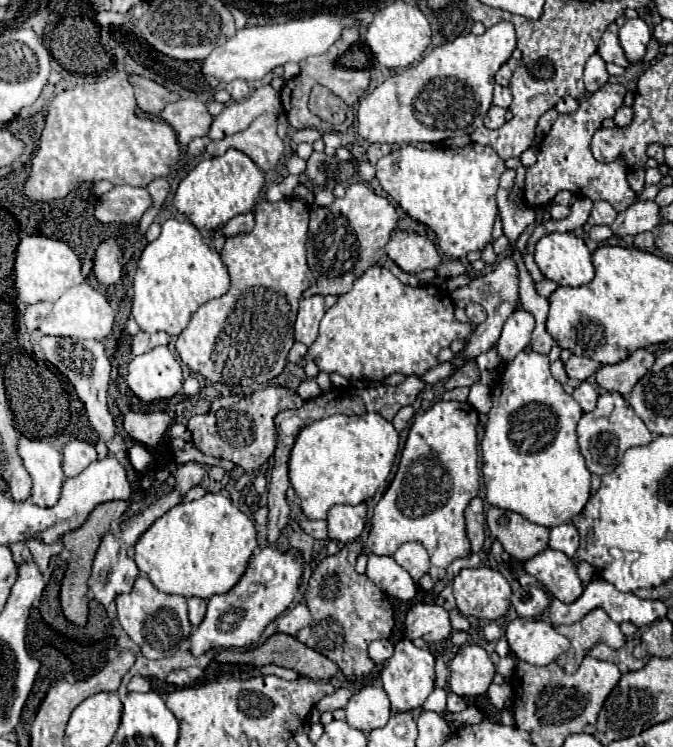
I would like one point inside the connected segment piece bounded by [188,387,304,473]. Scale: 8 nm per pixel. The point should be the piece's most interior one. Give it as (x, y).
(245, 434)

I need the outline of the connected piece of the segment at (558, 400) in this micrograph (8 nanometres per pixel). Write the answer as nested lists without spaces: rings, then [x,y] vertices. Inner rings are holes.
[[[524,349],[520,351],[510,363],[504,365],[502,369],[502,377],[498,381],[498,385],[492,389],[492,409],[488,413],[488,423],[486,423],[486,433],[484,433],[484,439],[482,439],[482,475],[484,481],[484,487],[486,487],[486,497],[484,501],[488,505],[496,505],[500,509],[508,509],[508,511],[514,511],[514,513],[520,513],[522,517],[530,519],[532,523],[538,523],[538,525],[544,525],[544,527],[556,527],[556,525],[562,525],[562,523],[568,523],[574,515],[578,515],[588,497],[590,497],[590,471],[586,469],[586,463],[584,463],[584,457],[578,449],[578,441],[576,441],[576,425],[578,425],[578,419],[582,417],[582,407],[578,407],[578,403],[574,401],[572,395],[568,395],[562,385],[552,377],[550,373],[550,361],[548,361],[548,355],[540,355],[536,351],[530,351],[530,349]]]

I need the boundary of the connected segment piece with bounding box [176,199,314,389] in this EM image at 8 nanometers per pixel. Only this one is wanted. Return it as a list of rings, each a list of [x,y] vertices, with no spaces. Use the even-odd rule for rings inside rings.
[[[284,199],[284,201],[278,201],[278,203],[268,203],[268,201],[258,201],[256,203],[256,209],[254,209],[254,215],[256,215],[256,227],[248,233],[242,233],[242,235],[232,235],[226,239],[224,247],[222,247],[222,259],[228,267],[228,273],[230,273],[230,289],[226,295],[218,297],[218,299],[212,299],[208,303],[204,303],[190,319],[188,327],[178,335],[178,341],[176,341],[176,351],[180,355],[180,359],[196,373],[200,373],[202,377],[208,377],[212,383],[226,383],[230,387],[254,387],[254,385],[262,385],[266,381],[270,381],[272,377],[280,375],[284,365],[286,365],[286,357],[288,357],[288,351],[290,347],[294,345],[294,321],[296,321],[296,311],[298,311],[298,299],[302,297],[304,289],[308,289],[312,283],[314,283],[314,275],[312,271],[308,269],[308,263],[306,263],[306,249],[304,249],[304,243],[306,243],[306,233],[308,233],[308,221],[310,221],[310,209],[306,203],[302,203],[300,199]]]

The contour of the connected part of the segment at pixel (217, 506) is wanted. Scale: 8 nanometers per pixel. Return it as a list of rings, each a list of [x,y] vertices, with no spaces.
[[[206,493],[198,501],[180,503],[164,513],[154,525],[138,539],[136,543],[136,565],[138,569],[150,577],[152,585],[170,595],[184,595],[184,597],[200,597],[208,601],[212,595],[230,591],[242,571],[246,571],[246,563],[250,563],[250,555],[258,547],[256,543],[256,529],[248,514],[241,511],[228,497],[222,493]]]

